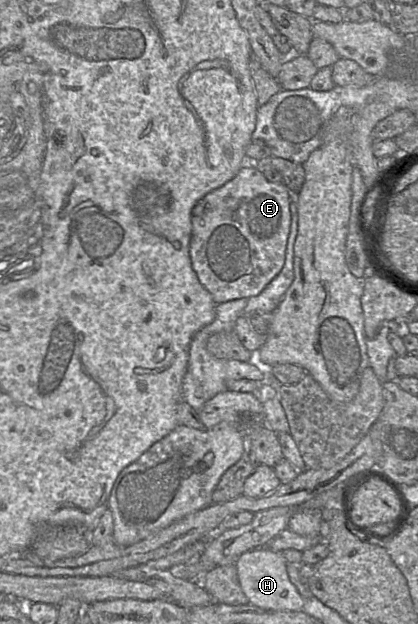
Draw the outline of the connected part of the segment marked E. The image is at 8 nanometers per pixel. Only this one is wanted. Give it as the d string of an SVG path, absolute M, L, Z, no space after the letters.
M247 160L233 179L206 194L192 209L192 236L189 247L192 268L197 274L200 283L208 290L217 305L230 300L256 296L280 273L284 266L291 226L291 192L284 183L273 183L268 181L263 172L255 168L255 166L256 163L251 163L251 161Z

